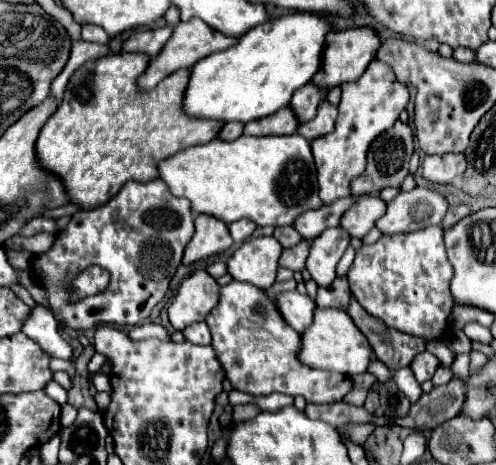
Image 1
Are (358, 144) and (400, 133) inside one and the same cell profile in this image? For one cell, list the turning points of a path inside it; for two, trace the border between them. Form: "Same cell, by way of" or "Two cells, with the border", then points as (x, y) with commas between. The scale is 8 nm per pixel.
Two cells, with the border (353, 197), (351, 183), (366, 171), (367, 155), (372, 142), (380, 134), (392, 128), (399, 120)

